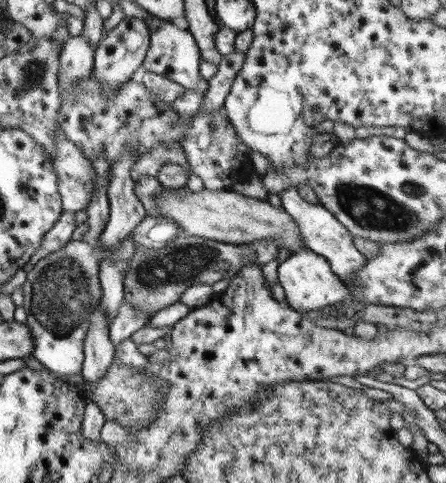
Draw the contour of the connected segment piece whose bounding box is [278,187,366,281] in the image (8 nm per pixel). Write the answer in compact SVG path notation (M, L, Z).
M295 187L283 189L278 194L278 197L281 199L280 208L289 214L299 227L301 238L306 248L322 256L329 263L331 272L335 274L340 281L348 280L354 272L357 272L364 265L366 260L364 256L353 247L353 243L351 242L352 236L327 210L324 210L318 204L307 204L307 202L303 202Z

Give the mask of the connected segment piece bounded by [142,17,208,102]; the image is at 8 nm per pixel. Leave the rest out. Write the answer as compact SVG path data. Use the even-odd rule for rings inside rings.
M157 17L145 18L144 23L149 31L149 44L147 53L142 62L145 71L167 77L169 80L180 84L184 89L189 89L200 94L200 102L207 93L208 81L199 76L199 50L192 34L187 30L180 30L170 21Z

